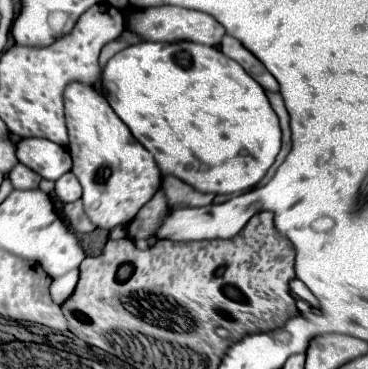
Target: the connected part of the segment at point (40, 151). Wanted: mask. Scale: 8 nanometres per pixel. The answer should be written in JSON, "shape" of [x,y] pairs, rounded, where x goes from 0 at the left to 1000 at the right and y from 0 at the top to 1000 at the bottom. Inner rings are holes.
{"shape":[[[76,371],[54,377],[43,393],[49,436],[114,474],[120,485],[152,491],[179,463],[196,458],[196,431],[179,398],[163,398],[130,377]]]}

